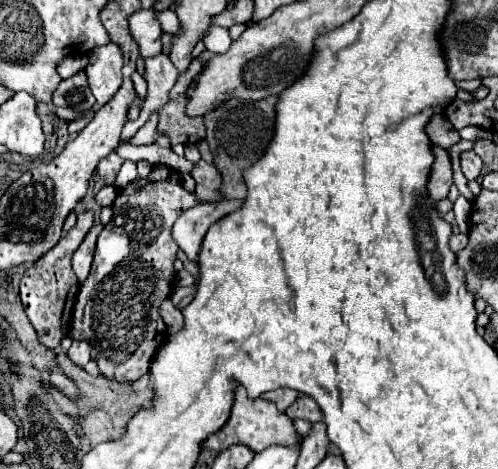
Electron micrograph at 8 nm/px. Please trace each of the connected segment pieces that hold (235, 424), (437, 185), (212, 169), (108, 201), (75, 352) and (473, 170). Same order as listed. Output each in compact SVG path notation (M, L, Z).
M234 382L234 406L232 406L230 418L218 432L210 434L202 442L202 448L222 452L228 446L232 446L234 442L240 442L240 444L250 446L254 452L260 452L260 450L264 450L264 448L268 448L272 444L282 444L282 446L298 444L300 442L298 438L300 438L300 434L294 430L292 420L284 412L280 412L276 408L276 404L270 404L268 400L252 400L252 398L248 398L244 386Z
M432 146L432 154L434 154L434 164L432 164L426 188L428 188L428 196L434 202L438 202L448 196L448 190L452 186L452 168L450 168L448 152L444 148Z
M200 160L192 170L192 178L196 180L196 194L204 196L202 200L206 200L206 202L224 200L224 196L220 192L222 176L214 164L206 164L204 160Z
M105 186L95 195L95 200L101 206L112 206L116 194L117 190L113 186Z
M74 340L68 350L68 356L74 364L86 366L90 362L90 344L86 344L86 340Z
M474 150L462 152L460 154L460 164L462 164L462 172L466 176L466 180L476 180L480 176L482 170L482 160Z

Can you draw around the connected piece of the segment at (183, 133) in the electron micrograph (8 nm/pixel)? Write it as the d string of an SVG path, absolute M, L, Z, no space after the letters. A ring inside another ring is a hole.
M182 94L158 112L158 132L168 134L172 144L198 144L206 136L206 126L202 116L186 116L186 104L190 94Z

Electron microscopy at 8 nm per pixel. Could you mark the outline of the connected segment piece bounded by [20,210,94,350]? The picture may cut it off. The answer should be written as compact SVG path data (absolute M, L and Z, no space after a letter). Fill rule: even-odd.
M82 210L78 214L76 226L70 228L66 232L66 236L62 236L62 240L50 252L46 252L46 256L42 256L42 260L38 260L38 264L34 264L32 270L26 270L26 274L22 276L20 298L24 304L26 316L32 322L32 326L36 328L40 344L50 350L54 350L62 342L62 338L68 336L74 302L76 302L76 294L80 288L80 282L72 270L72 254L76 252L76 248L80 246L80 242L84 240L84 236L92 228L92 224L94 224L92 212Z

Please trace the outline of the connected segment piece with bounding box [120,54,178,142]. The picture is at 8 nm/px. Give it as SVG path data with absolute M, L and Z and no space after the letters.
M166 54L146 58L146 82L148 82L148 96L142 106L142 112L136 120L128 120L124 130L122 130L122 140L126 142L130 136L136 134L138 128L142 128L152 112L160 110L168 100L170 100L170 90L174 88L178 80L178 72L174 64L170 64L170 58Z

